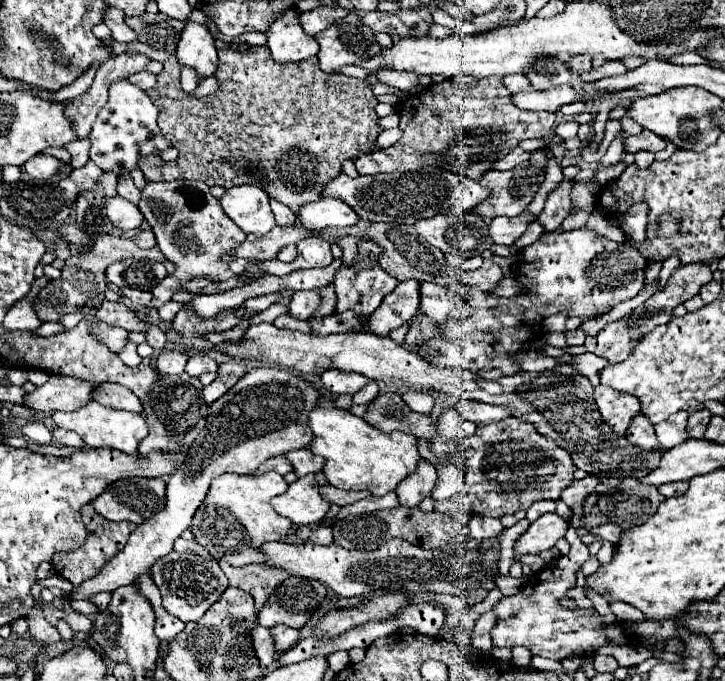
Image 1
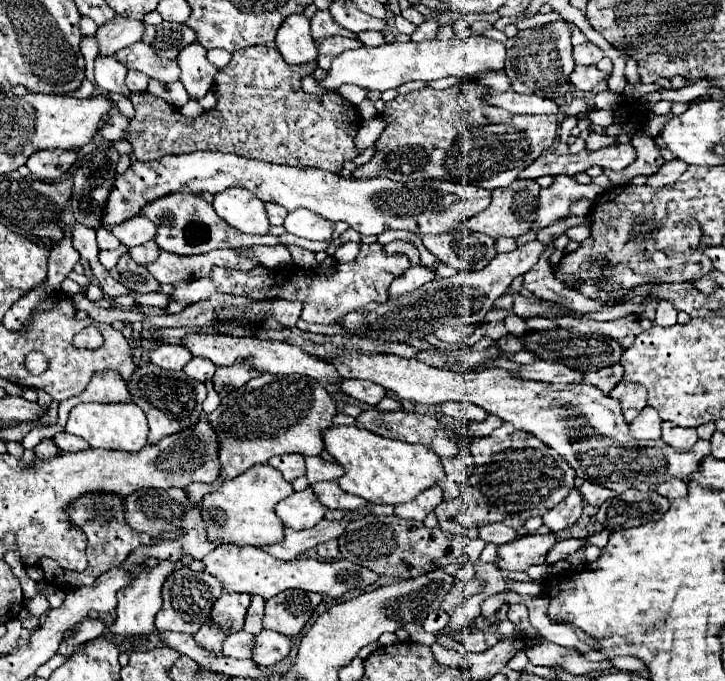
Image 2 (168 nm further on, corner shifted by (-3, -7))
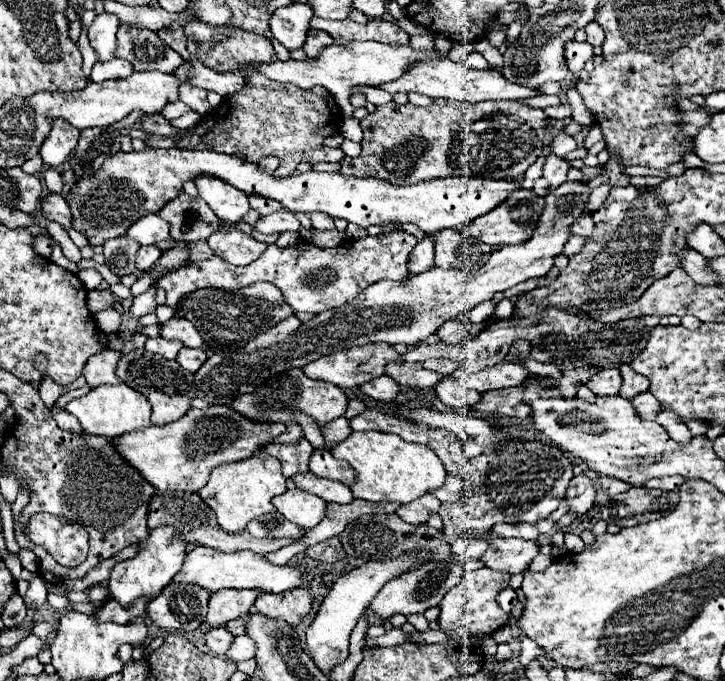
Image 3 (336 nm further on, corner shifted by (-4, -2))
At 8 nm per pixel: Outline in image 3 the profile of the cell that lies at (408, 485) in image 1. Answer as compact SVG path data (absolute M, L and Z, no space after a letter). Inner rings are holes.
M425 494L409 504L399 506L399 510L395 512L401 520L409 522L409 524L425 524L427 518L431 514L435 514L441 508L441 502L437 500L435 494Z

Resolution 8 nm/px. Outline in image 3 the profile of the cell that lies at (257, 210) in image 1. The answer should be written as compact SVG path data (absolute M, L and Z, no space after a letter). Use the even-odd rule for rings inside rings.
M201 176L195 180L201 198L211 206L211 210L225 222L243 222L249 214L249 196L231 184L217 180L213 176Z

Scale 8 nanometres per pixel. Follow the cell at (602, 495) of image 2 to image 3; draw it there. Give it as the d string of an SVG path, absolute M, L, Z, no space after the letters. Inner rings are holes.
M603 476L599 482L601 482L601 490L603 490L609 498L613 498L613 496L617 496L617 494L621 494L621 492L627 492L627 490L631 488L629 484L625 484L625 482L617 480L617 478L607 478L607 476Z

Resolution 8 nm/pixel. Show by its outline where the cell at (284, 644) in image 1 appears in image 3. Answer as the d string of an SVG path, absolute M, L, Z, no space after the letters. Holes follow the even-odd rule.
M237 636L227 652L227 658L233 660L233 662L241 662L241 660L251 660L255 658L255 652L257 652L257 646L253 644L253 638L251 636Z

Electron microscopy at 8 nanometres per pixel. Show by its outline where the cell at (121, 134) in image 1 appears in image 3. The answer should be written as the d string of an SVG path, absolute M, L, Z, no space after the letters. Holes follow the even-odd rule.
M103 12L103 14L95 16L95 20L89 28L89 44L97 54L97 62L115 58L117 28L119 28L119 20L113 14Z

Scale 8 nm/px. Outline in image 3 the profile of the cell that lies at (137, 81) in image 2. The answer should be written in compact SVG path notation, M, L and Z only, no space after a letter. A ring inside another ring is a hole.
M115 58L109 62L97 62L91 70L91 80L93 82L105 82L105 80L119 80L119 78L129 78L133 74L133 64Z

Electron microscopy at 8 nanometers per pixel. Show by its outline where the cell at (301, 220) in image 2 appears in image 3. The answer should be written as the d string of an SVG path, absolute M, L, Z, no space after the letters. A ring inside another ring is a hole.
M281 210L281 212L273 212L265 218L259 218L255 224L255 230L263 232L263 234L273 234L273 232L285 232L285 230L293 230L299 232L301 230L301 222L297 220L295 212L289 210Z

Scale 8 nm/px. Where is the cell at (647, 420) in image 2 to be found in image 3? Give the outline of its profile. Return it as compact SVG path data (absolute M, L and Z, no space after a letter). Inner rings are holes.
M643 392L641 396L635 396L631 402L633 402L633 406L641 418L657 420L657 416L661 412L661 404L657 402L657 398L651 392Z

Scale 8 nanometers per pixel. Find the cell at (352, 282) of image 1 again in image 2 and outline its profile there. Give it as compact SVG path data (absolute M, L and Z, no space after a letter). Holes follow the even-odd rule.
M380 243L372 245L360 245L360 253L350 263L338 263L336 271L330 275L320 275L316 271L306 271L296 265L288 265L286 269L268 269L264 265L256 265L250 271L234 271L226 267L214 267L210 275L194 281L178 281L174 285L174 291L170 293L170 301L164 307L164 313L180 313L184 307L190 307L198 301L206 301L216 293L226 295L240 295L250 299L296 299L300 301L302 313L300 317L308 323L318 325L332 325L336 317L342 317L344 313L350 313L352 309L360 309L372 301L384 301L388 297L390 283L400 277L410 267L410 259L402 253L388 255L384 253ZM344 271L350 271L344 275Z

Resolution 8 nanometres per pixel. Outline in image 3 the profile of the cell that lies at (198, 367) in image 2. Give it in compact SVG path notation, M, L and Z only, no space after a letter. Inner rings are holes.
M183 348L179 354L177 354L177 362L179 366L183 366L185 370L189 372L197 372L197 368L201 368L201 364L205 364L207 360L207 352L205 350L199 350L199 348Z

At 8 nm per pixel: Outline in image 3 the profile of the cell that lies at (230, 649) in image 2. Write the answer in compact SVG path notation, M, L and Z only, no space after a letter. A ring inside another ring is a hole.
M211 628L205 634L205 644L219 656L225 656L225 652L229 650L231 640L233 640L233 634L227 628Z

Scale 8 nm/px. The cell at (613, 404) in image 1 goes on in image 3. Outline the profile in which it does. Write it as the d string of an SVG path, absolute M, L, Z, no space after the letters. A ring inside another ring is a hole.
M627 364L621 366L619 370L621 370L621 376L623 376L623 384L621 384L621 390L619 390L621 396L633 400L637 394L641 394L641 392L645 392L649 388L649 380L645 376L633 372Z

